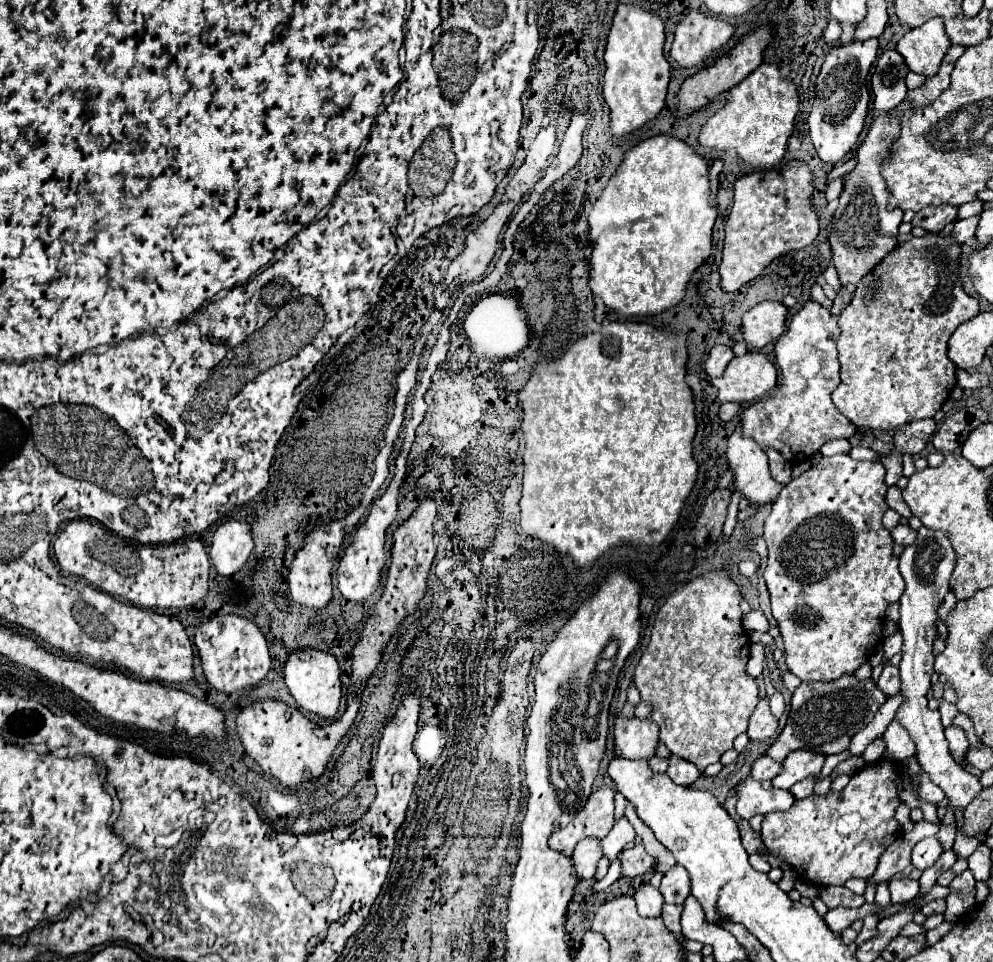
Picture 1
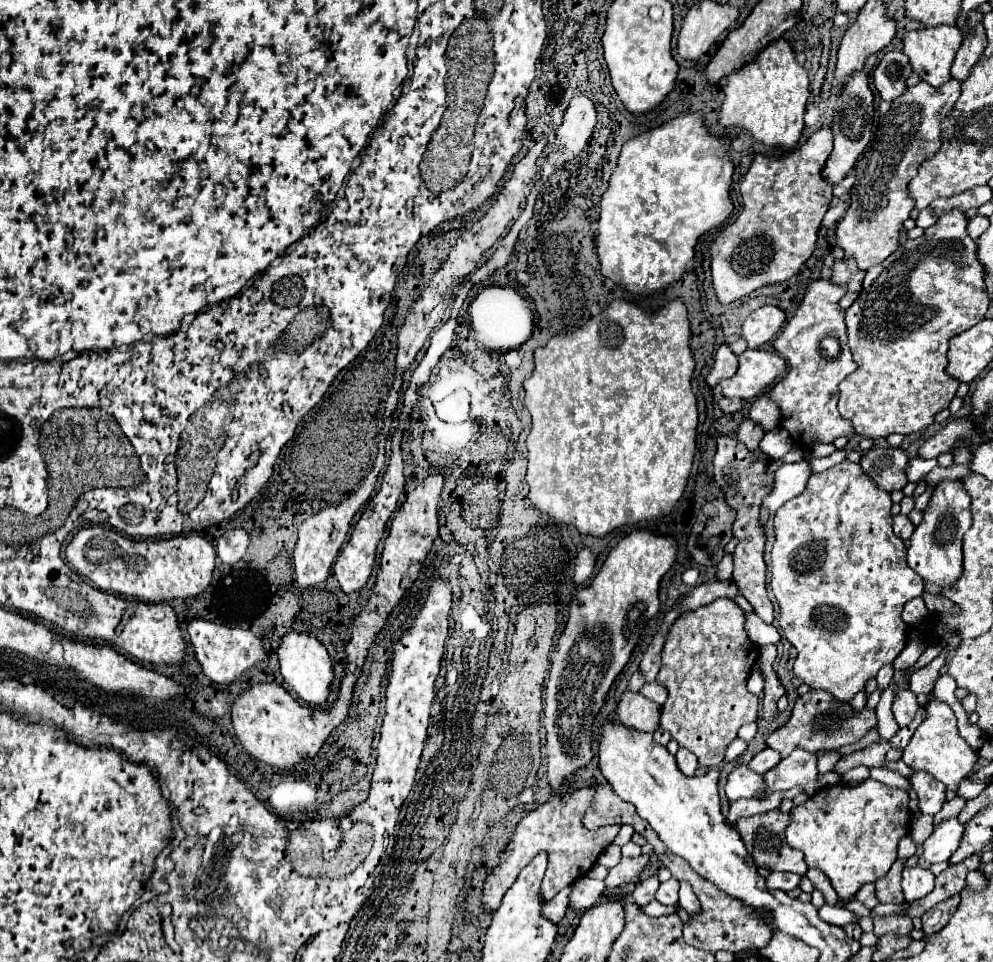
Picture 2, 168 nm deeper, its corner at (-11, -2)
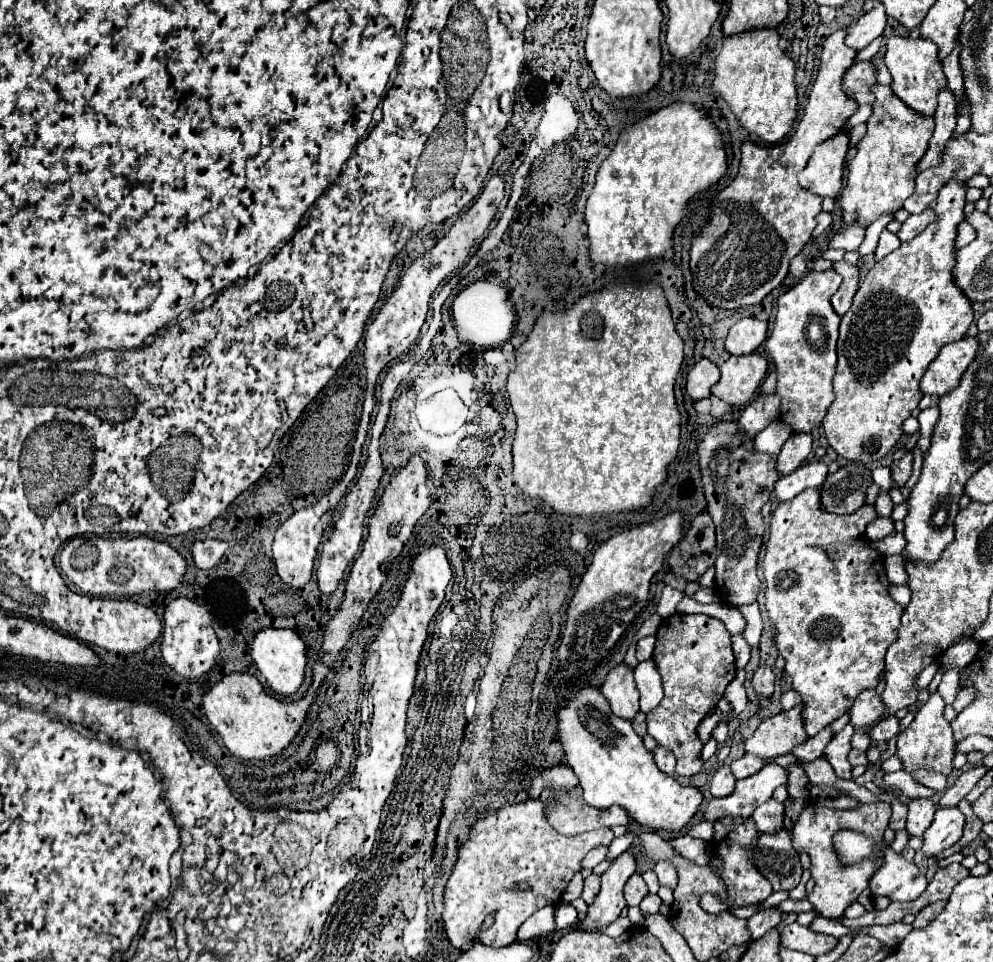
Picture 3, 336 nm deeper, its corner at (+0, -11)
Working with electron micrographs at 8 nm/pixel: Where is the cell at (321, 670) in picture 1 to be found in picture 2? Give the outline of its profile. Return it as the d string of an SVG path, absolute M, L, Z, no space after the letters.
M288 632L288 634L282 636L276 654L278 654L278 664L280 664L282 678L294 688L294 692L306 704L318 706L328 698L330 682L334 678L334 662L330 660L326 648L314 636L310 636L306 632Z

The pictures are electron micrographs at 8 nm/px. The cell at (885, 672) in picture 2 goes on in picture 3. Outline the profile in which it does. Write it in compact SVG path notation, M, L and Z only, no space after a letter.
M875 689L863 691L863 693L855 699L855 703L853 703L849 715L851 715L851 721L849 721L849 723L851 723L853 727L867 727L867 725L871 725L873 721L883 719L883 703L881 703L877 691L875 691Z

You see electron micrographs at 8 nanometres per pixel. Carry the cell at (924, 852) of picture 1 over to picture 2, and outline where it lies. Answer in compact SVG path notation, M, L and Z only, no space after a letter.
M948 818L942 820L940 824L934 826L934 832L930 838L924 842L924 858L930 864L950 860L950 856L958 850L960 838L964 834L964 824L958 822L958 818Z

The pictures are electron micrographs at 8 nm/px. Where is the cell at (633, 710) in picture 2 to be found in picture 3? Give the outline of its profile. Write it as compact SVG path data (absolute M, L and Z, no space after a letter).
M625 663L605 677L601 693L617 717L631 721L639 713L639 691L633 681L633 671Z

